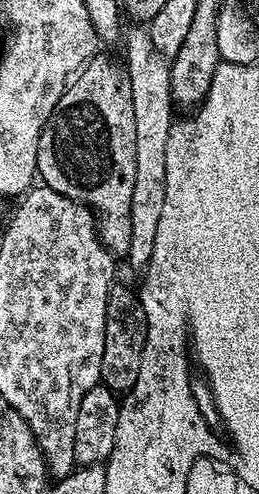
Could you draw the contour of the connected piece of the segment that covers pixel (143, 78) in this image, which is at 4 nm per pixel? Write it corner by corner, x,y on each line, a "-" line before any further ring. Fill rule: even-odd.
135,27
139,29
126,30
125,41
127,37
127,61
125,60
125,72
128,81
131,82
131,98
133,99
133,123
137,123
137,175
133,182
133,203
129,207
129,251
126,255
128,262
139,265
138,267
145,267
149,263
149,259
153,255
153,243
157,239
157,226
161,215
165,211
165,147
169,143
169,135
171,134
171,126
173,124
173,116
171,117
171,109
173,110
173,102
171,100
171,66
168,58
161,56
156,51
151,42
151,34
146,28

